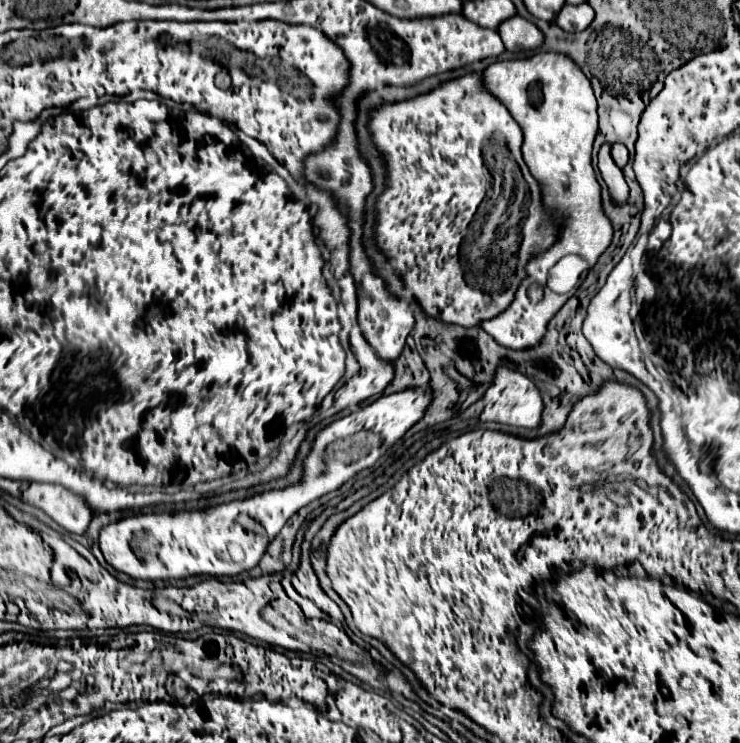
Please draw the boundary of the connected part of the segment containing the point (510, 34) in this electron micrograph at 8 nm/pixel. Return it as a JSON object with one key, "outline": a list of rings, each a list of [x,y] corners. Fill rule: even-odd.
{"outline":[[[514,16],[506,22],[502,22],[498,28],[498,34],[502,36],[502,40],[510,52],[536,50],[546,40],[544,32],[536,24],[532,24],[530,20],[522,18],[522,16]]]}

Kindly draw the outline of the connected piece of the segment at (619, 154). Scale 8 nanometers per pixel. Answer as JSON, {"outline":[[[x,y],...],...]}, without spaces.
{"outline":[[[612,144],[612,158],[618,168],[624,168],[628,162],[628,148],[624,144]]]}

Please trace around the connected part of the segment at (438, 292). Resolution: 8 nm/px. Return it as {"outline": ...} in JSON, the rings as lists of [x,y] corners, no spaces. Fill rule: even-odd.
{"outline":[[[466,74],[462,78],[456,78],[456,80],[450,80],[446,84],[436,86],[432,92],[428,92],[424,96],[418,96],[418,98],[412,98],[406,102],[380,106],[372,114],[370,132],[374,136],[376,146],[384,152],[384,156],[388,160],[388,190],[384,190],[384,194],[378,200],[376,238],[378,238],[378,244],[382,246],[382,250],[390,256],[390,262],[402,272],[402,278],[404,278],[408,290],[412,290],[415,300],[424,306],[424,310],[430,316],[442,318],[446,322],[462,324],[462,326],[478,326],[482,320],[488,320],[488,318],[496,316],[498,312],[502,312],[514,300],[514,292],[516,292],[520,280],[524,280],[524,276],[526,276],[524,266],[530,260],[530,256],[546,250],[556,240],[556,226],[550,222],[548,214],[542,210],[540,186],[530,176],[530,172],[522,160],[522,154],[520,154],[522,130],[516,124],[516,120],[492,94],[488,94],[482,88],[480,74]],[[484,242],[488,242],[488,248],[482,246]]]}

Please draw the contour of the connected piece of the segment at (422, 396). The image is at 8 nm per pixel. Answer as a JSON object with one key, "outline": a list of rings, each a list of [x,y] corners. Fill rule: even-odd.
{"outline":[[[426,384],[424,388],[416,388],[410,386],[402,392],[394,392],[388,396],[380,396],[376,402],[360,408],[358,412],[352,412],[336,422],[332,422],[328,428],[324,428],[314,444],[312,444],[312,452],[306,458],[306,474],[302,484],[286,488],[286,490],[272,490],[272,492],[264,492],[258,494],[250,500],[238,500],[238,502],[228,502],[228,504],[220,504],[214,506],[206,512],[184,512],[184,514],[140,514],[140,516],[130,516],[124,520],[118,520],[114,524],[108,524],[102,528],[100,532],[100,550],[106,558],[106,562],[134,578],[134,580],[172,580],[172,578],[188,578],[188,576],[196,576],[196,574],[208,574],[208,576],[236,576],[240,572],[246,572],[250,568],[254,568],[260,558],[264,556],[268,544],[278,536],[278,532],[282,530],[282,526],[288,522],[288,518],[304,508],[306,504],[310,504],[312,500],[338,490],[344,482],[348,482],[350,478],[354,478],[360,470],[370,468],[378,462],[378,458],[382,458],[386,454],[388,448],[392,448],[416,422],[420,422],[428,410],[428,406],[434,400],[434,388],[430,384]],[[244,514],[248,516],[250,522],[238,522],[238,516]]]}

